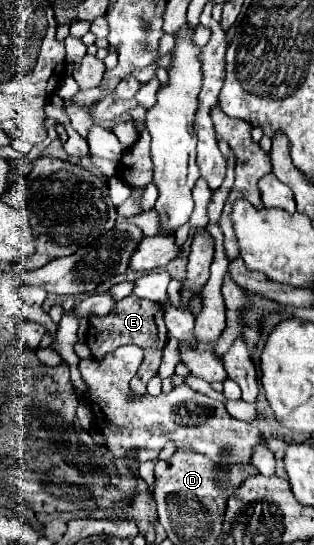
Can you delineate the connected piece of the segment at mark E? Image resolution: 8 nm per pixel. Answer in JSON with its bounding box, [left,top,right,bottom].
[87,296,167,396]

